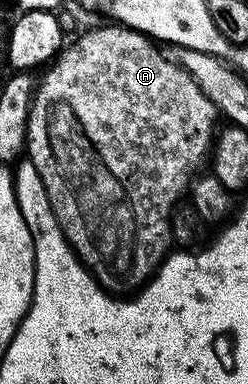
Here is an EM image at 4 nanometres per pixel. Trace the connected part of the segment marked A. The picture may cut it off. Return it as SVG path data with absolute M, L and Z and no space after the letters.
M118 23L106 24L110 25L104 26L103 29L88 30L75 45L67 44L45 70L47 73L43 75L42 81L40 77L34 90L34 97L30 100L25 152L28 154L29 161L36 167L40 179L44 179L44 191L48 191L52 211L60 223L62 234L78 256L78 260L89 269L90 274L98 280L103 289L114 295L130 295L141 289L153 277L163 259L171 252L172 218L179 208L178 200L181 197L183 200L187 196L192 178L203 168L202 160L205 157L207 160L211 152L220 114L212 101L204 95L204 91L200 91L192 75L188 75L188 71L167 54L166 58L158 50L161 48L146 34L136 29L125 28Z

